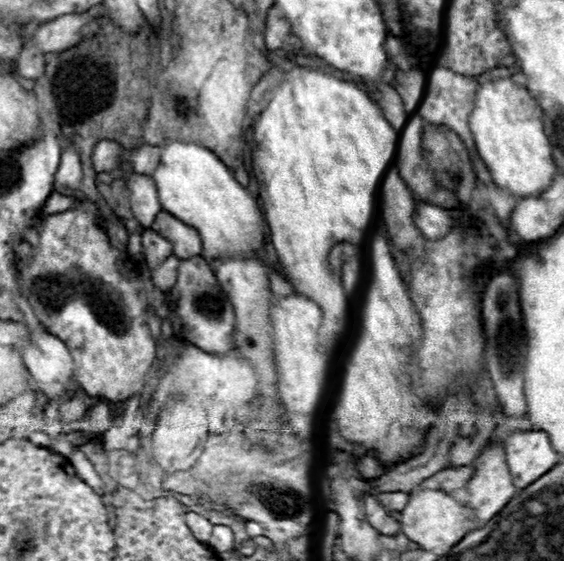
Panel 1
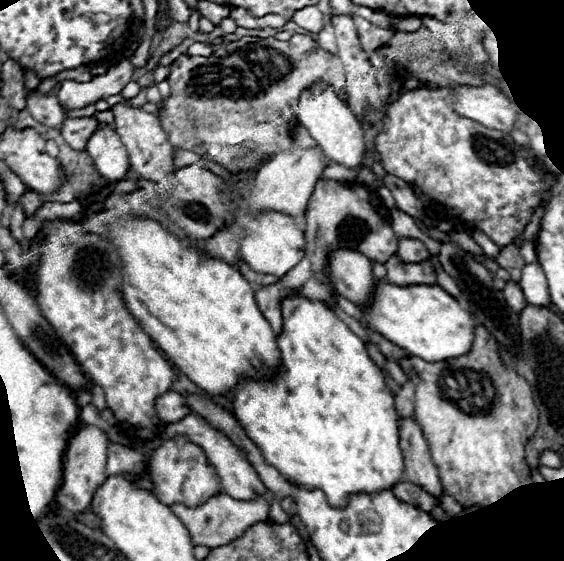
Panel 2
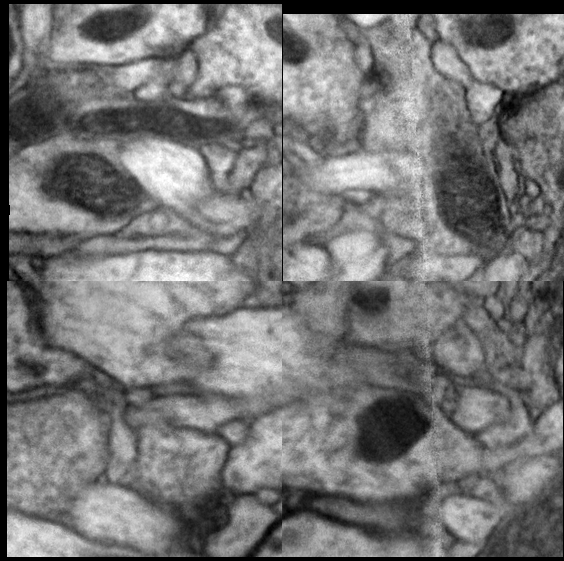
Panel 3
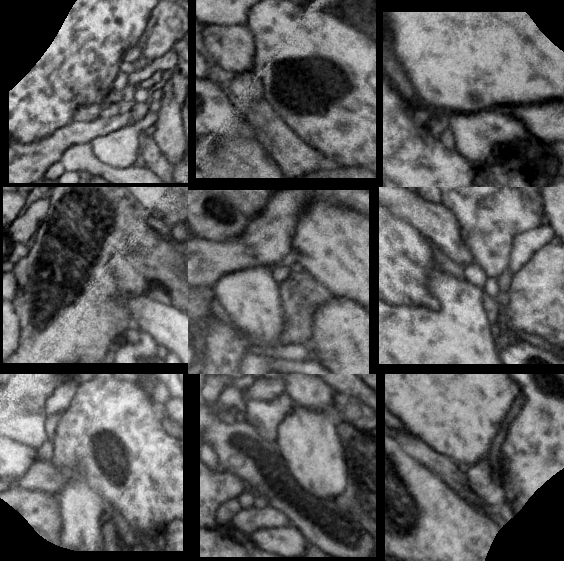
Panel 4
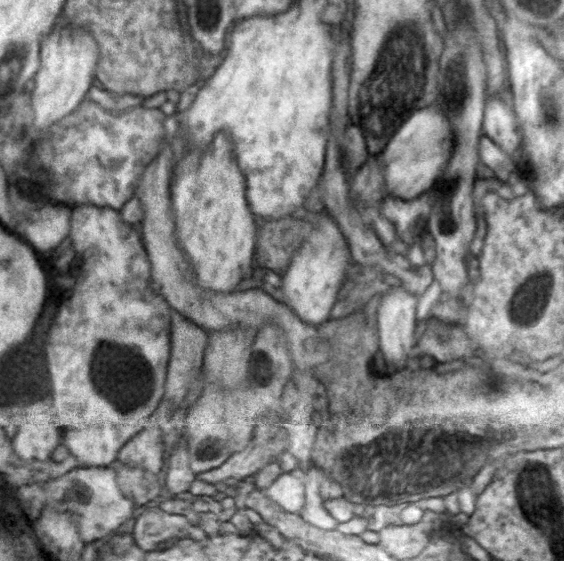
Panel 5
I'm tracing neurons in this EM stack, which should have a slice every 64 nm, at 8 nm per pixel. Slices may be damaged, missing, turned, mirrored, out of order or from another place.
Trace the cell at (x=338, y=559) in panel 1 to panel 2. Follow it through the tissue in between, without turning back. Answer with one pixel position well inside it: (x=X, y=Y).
(x=73, y=95)

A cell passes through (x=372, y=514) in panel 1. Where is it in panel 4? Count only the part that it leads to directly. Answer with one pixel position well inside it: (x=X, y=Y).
(x=168, y=135)

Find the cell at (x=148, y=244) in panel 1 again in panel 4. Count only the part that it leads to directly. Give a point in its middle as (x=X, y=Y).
(x=263, y=388)

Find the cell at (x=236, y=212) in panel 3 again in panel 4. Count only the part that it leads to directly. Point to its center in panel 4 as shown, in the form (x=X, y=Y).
(x=309, y=391)

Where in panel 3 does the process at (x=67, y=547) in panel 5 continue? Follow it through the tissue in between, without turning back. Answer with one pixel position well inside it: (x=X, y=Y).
(x=526, y=480)

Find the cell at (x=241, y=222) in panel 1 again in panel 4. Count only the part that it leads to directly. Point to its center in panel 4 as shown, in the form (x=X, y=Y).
(x=310, y=446)

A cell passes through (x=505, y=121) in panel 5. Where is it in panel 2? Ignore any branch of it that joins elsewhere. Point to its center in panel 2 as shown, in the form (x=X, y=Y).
(x=535, y=287)

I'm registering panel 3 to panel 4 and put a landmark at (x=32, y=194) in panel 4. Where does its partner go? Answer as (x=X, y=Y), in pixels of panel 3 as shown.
(x=522, y=186)

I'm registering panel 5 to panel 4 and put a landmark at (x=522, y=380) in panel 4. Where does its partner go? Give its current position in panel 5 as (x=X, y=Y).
(x=221, y=35)

